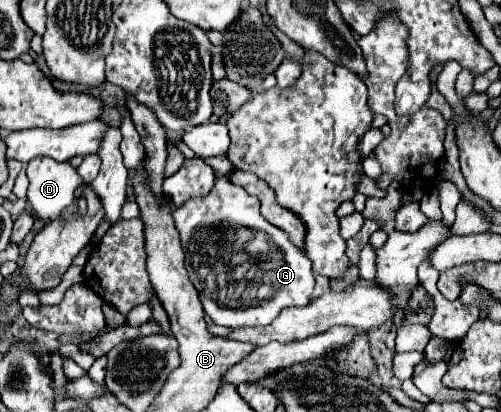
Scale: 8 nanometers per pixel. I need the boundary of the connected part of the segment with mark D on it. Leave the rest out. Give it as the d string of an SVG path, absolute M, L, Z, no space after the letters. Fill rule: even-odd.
M35 158L27 164L27 178L29 178L29 190L27 190L27 200L33 210L33 214L43 220L45 224L57 220L63 210L69 206L77 206L77 212L85 216L85 198L77 196L77 190L83 186L83 178L77 174L77 170L69 162L55 162L51 158Z

